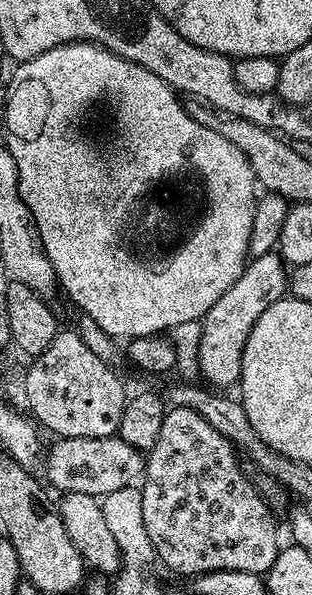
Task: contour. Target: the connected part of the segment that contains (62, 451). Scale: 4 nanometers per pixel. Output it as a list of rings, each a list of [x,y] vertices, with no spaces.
[[[119,436],[56,438],[53,443],[49,450],[47,447],[42,470],[48,473],[47,485],[57,486],[60,492],[103,496],[110,492],[118,492],[118,488],[123,486],[133,485],[144,473],[145,455],[136,447],[126,444],[126,440]]]

